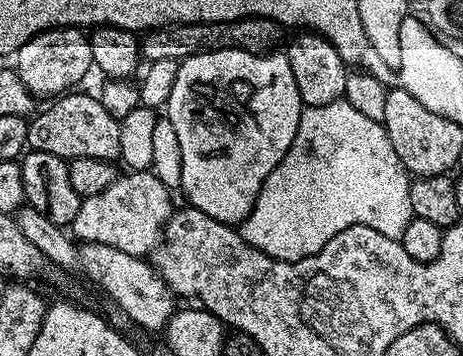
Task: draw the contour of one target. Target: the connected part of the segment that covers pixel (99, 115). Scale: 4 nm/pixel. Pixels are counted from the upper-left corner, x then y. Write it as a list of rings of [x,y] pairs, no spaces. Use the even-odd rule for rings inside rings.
[[[68,92],[56,97],[44,114],[36,113],[28,121],[28,147],[41,152],[53,152],[53,156],[68,160],[93,156],[93,160],[115,162],[121,152],[120,119],[109,116],[109,112],[101,108],[94,93],[77,93],[79,92]]]

